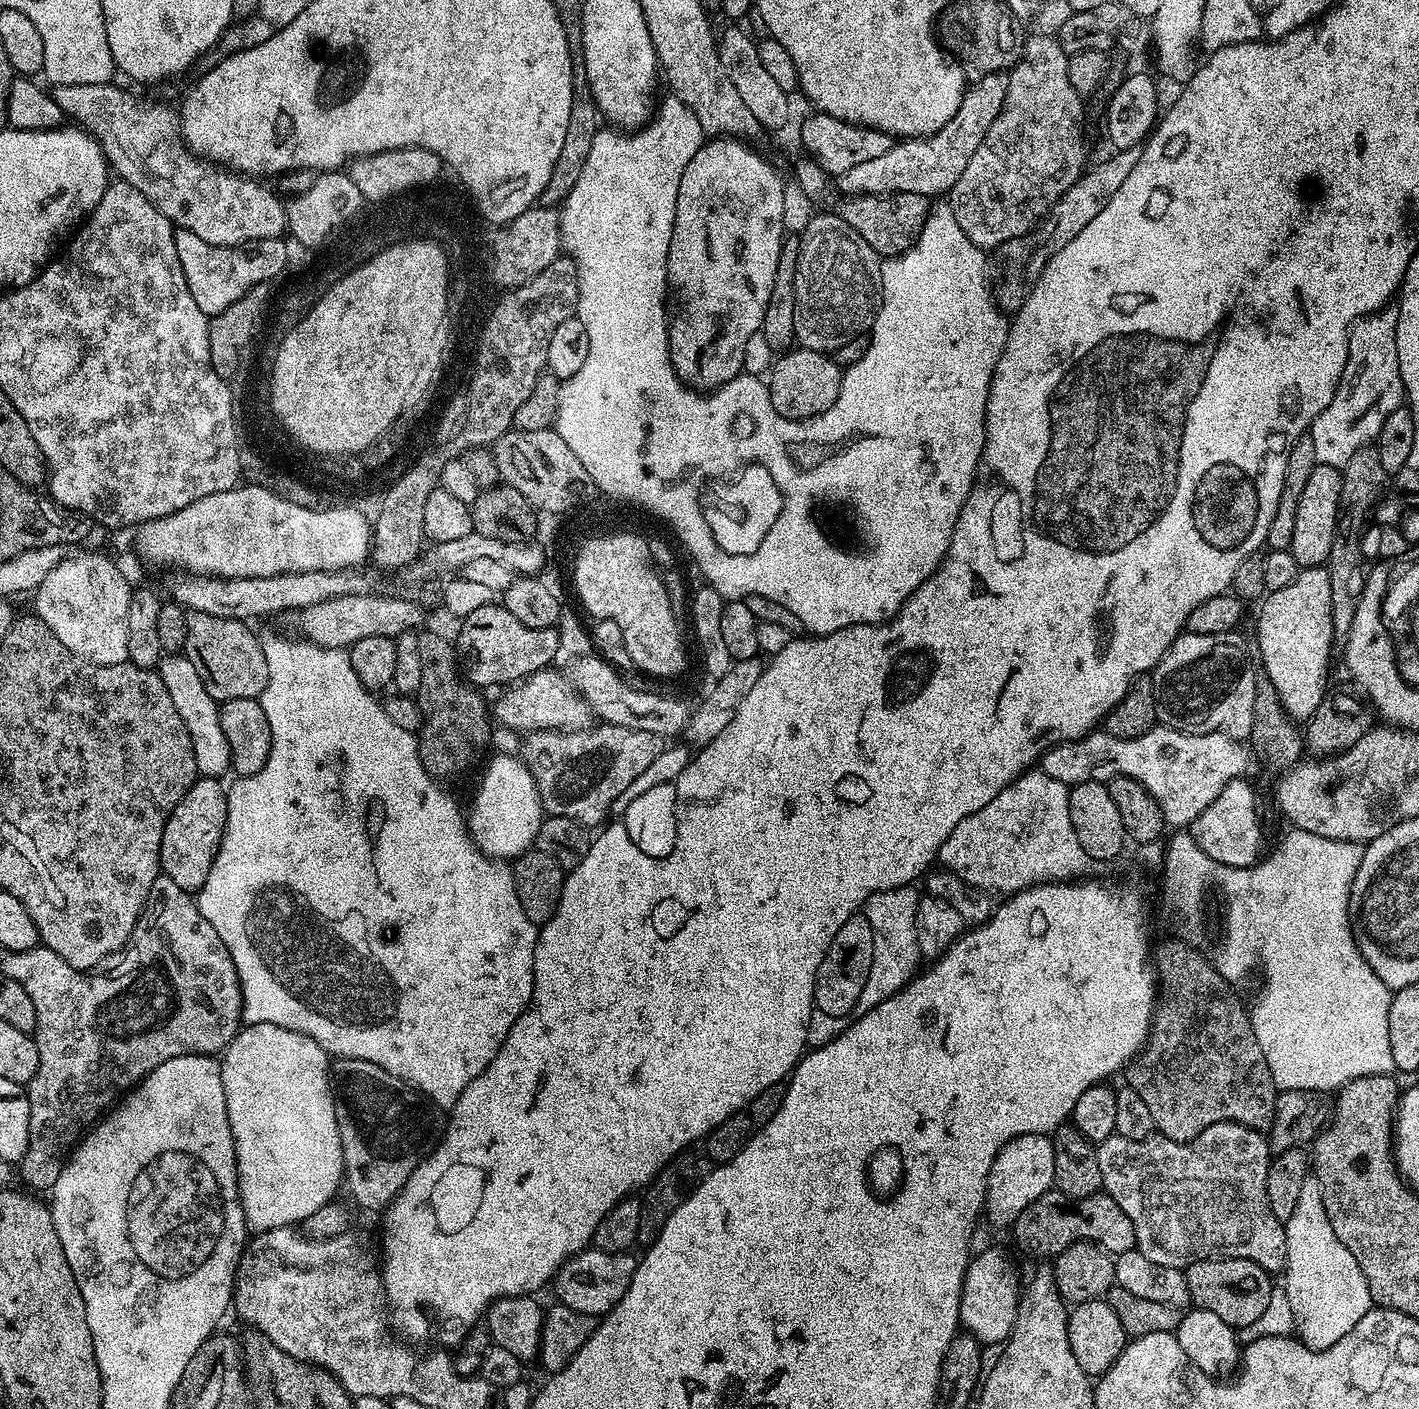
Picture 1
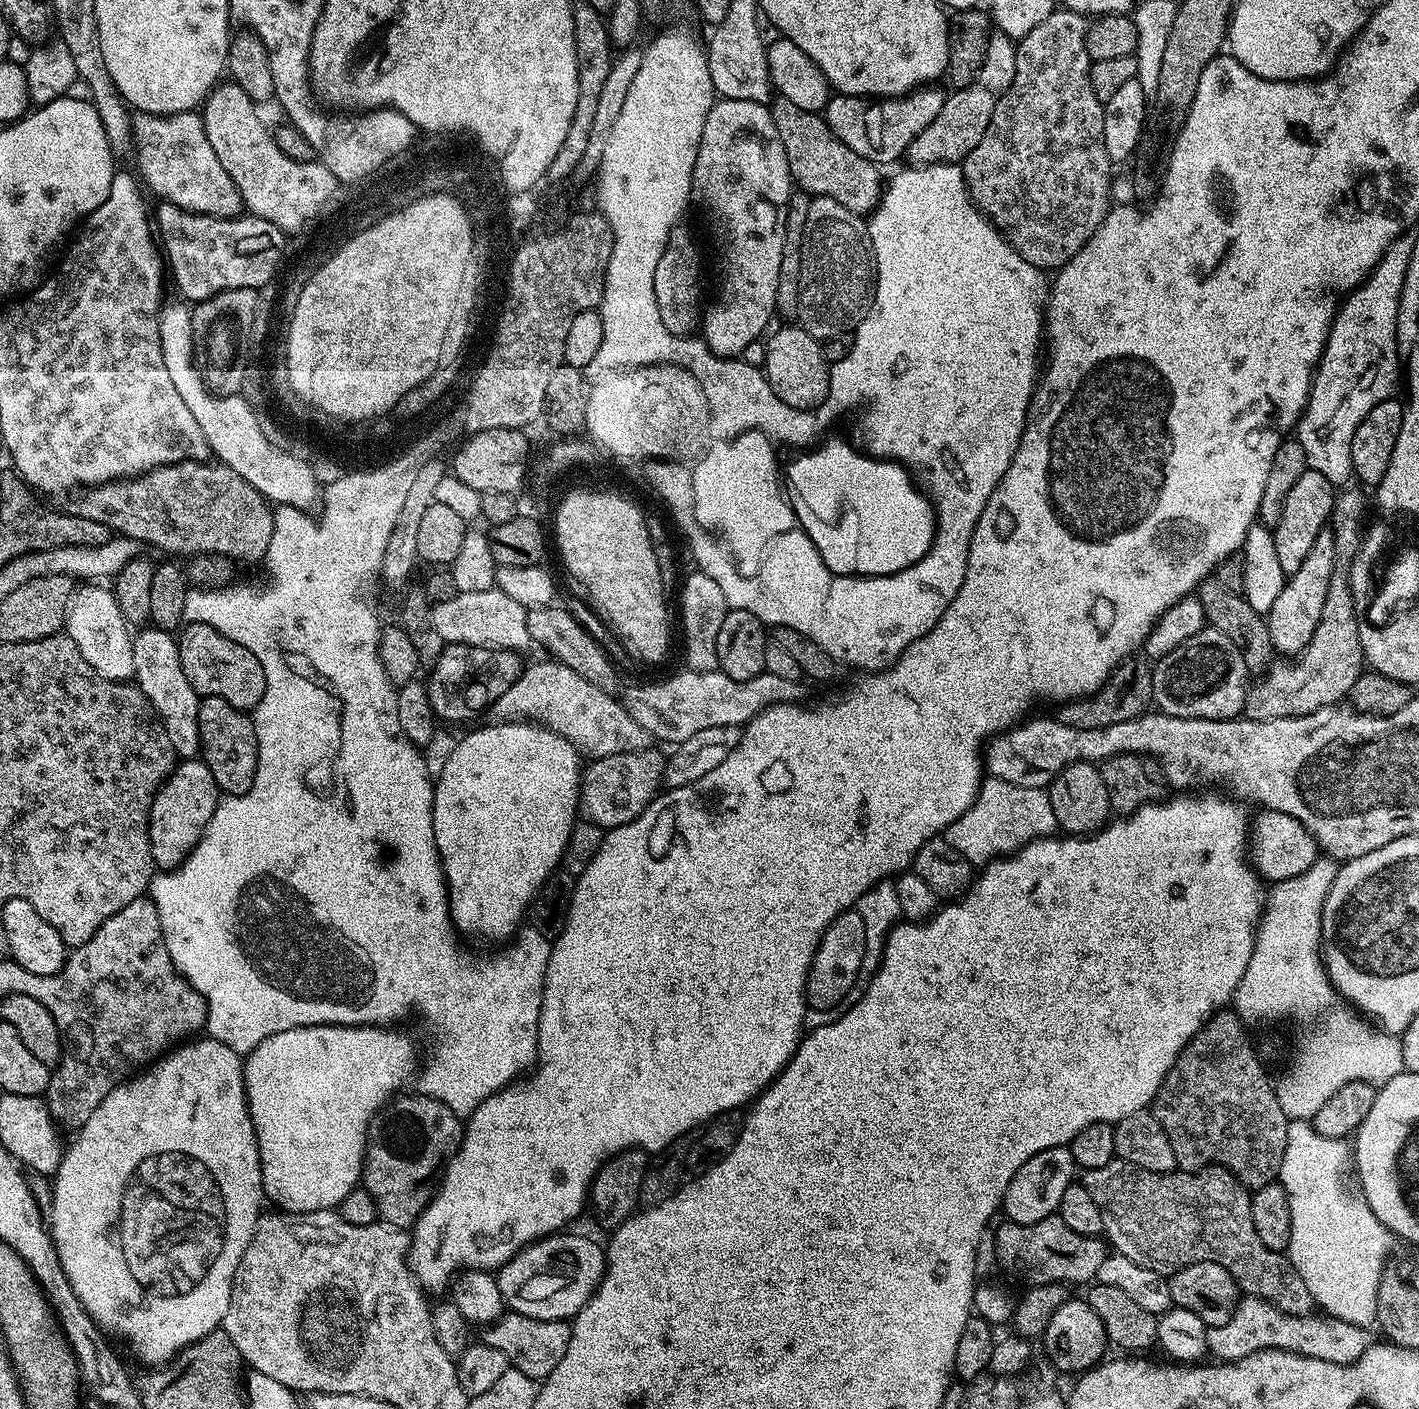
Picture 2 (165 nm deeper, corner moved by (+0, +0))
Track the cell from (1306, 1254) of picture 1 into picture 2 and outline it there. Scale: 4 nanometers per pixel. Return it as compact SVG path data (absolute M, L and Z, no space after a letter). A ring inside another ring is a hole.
M1306 1120L1288 1121L1286 1154L1278 1177L1290 1204L1287 1259L1306 1282L1312 1303L1321 1313L1368 1328L1376 1319L1376 1294L1394 1237L1378 1222L1363 1195L1348 1189L1344 1177L1347 1164L1349 1167L1347 1139L1323 1137Z

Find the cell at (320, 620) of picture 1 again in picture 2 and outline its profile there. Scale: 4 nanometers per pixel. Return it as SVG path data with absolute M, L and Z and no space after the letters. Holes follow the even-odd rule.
M493 586L490 590L457 592L450 602L438 602L431 605L431 609L432 625L444 639L445 645L469 644L520 654L524 647L533 643L527 630L526 610L501 588Z

